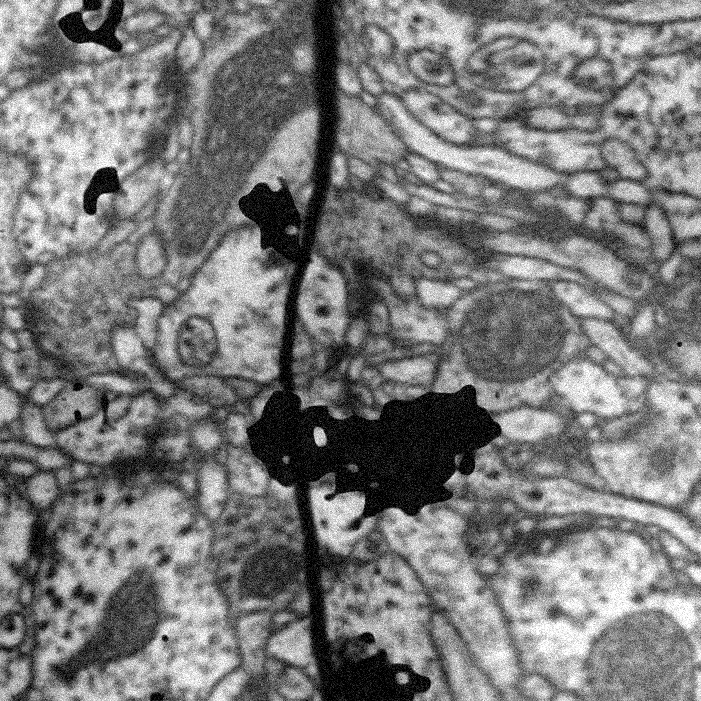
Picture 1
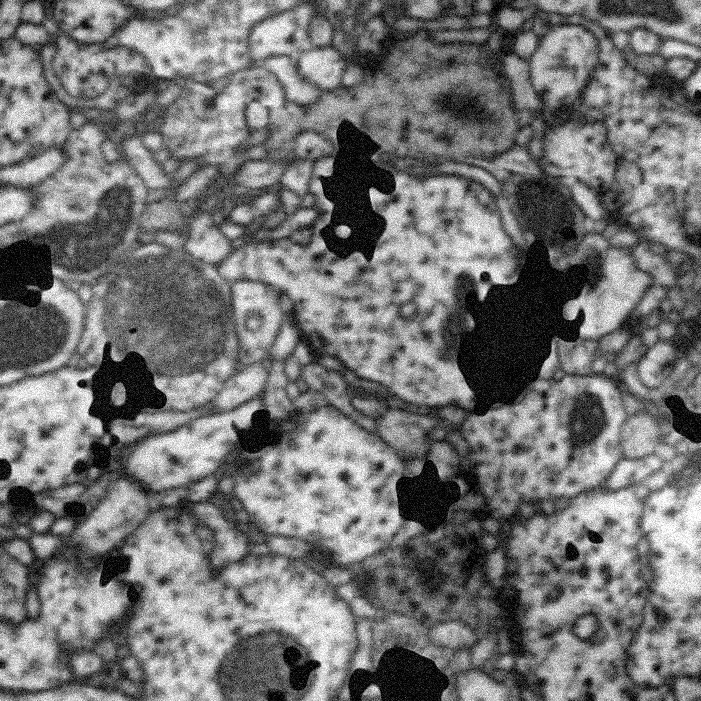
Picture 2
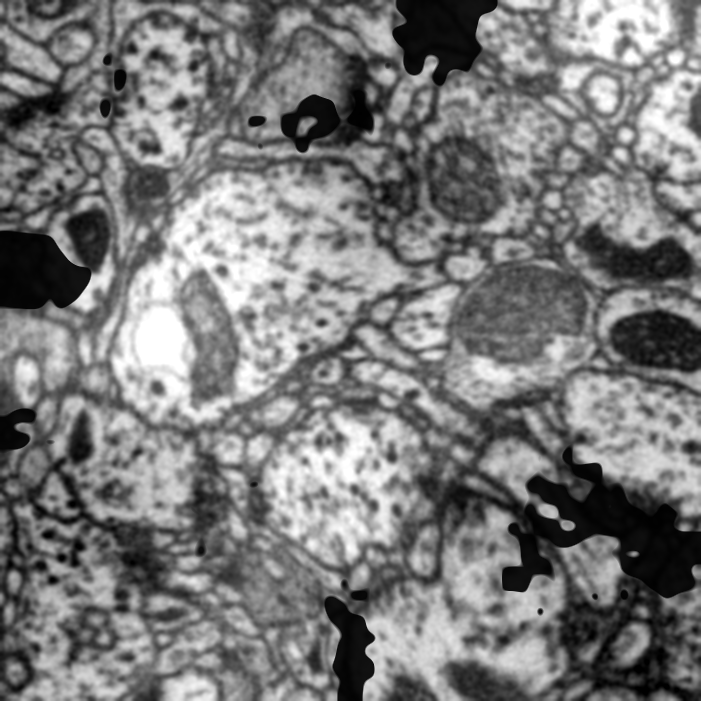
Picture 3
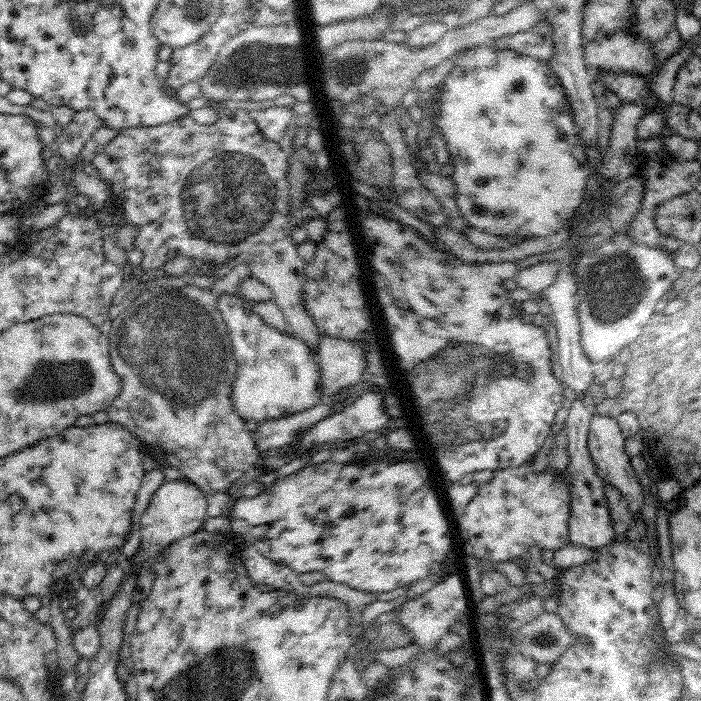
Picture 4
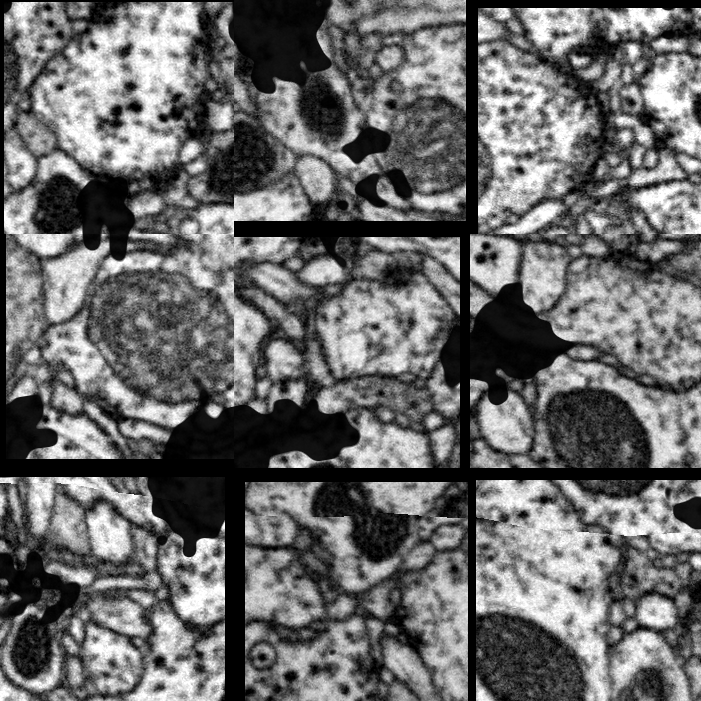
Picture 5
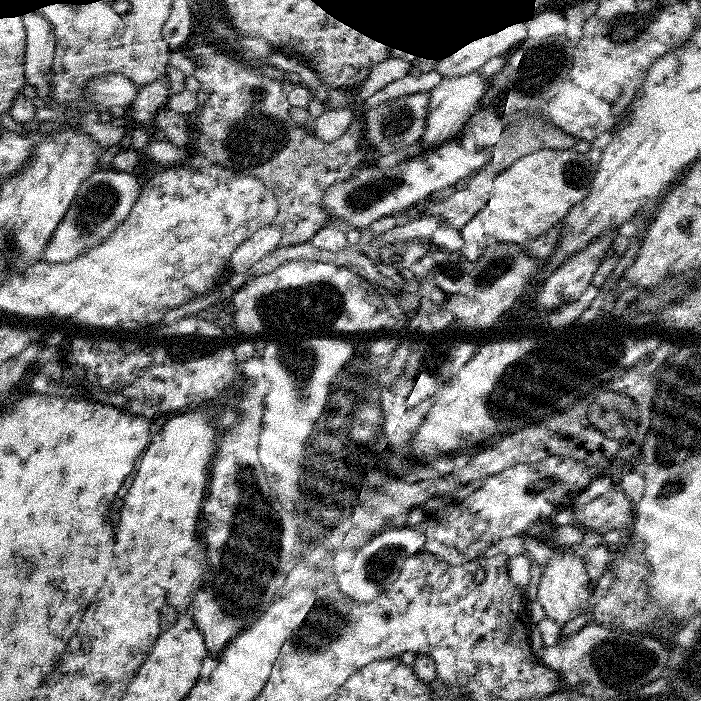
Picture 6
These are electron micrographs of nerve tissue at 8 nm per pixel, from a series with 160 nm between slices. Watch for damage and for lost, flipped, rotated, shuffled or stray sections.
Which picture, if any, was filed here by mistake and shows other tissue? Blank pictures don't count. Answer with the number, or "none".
6

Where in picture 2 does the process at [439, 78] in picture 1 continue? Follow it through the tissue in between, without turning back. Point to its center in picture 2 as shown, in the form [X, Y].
[279, 35]

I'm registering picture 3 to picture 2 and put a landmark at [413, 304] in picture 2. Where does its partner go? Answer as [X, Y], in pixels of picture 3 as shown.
[247, 305]

